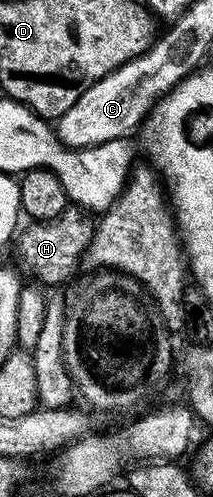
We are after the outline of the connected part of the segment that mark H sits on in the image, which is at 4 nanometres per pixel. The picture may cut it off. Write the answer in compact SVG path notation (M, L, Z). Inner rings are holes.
M76 205L67 206L64 213L48 223L31 222L23 232L17 234L18 253L23 265L35 276L39 284L60 285L70 278L78 261L85 256L94 239L95 222L93 218Z

